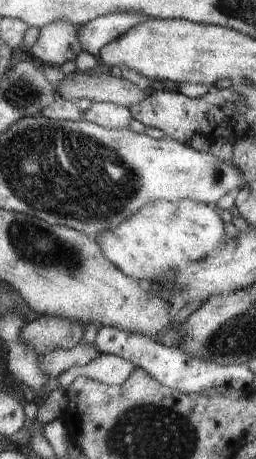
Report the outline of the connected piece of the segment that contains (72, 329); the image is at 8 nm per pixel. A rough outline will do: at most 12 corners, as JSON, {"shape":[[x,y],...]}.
{"shape":[[41,315],[20,337],[40,358],[70,349],[85,329],[64,317]]}

